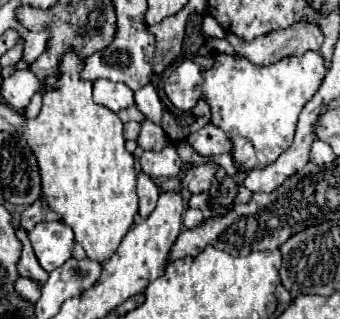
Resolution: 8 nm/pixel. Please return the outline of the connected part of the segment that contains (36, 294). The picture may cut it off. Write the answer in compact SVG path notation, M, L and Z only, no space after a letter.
M20 277L20 279L16 281L16 289L18 289L18 293L20 293L24 299L28 299L30 303L36 303L36 301L40 299L40 287L38 287L34 281L28 281L28 279Z

